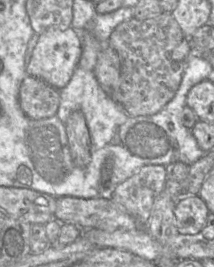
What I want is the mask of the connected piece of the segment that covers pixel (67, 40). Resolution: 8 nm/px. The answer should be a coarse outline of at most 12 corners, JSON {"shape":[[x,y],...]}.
{"shape":[[81,33],[38,36],[26,73],[60,90],[78,66]]}

